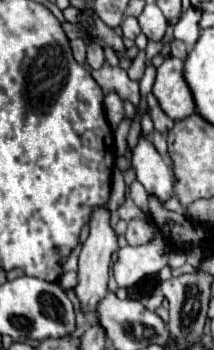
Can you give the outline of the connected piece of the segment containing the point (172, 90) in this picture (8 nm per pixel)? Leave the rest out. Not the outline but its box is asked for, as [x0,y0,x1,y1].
[152,57,196,119]

